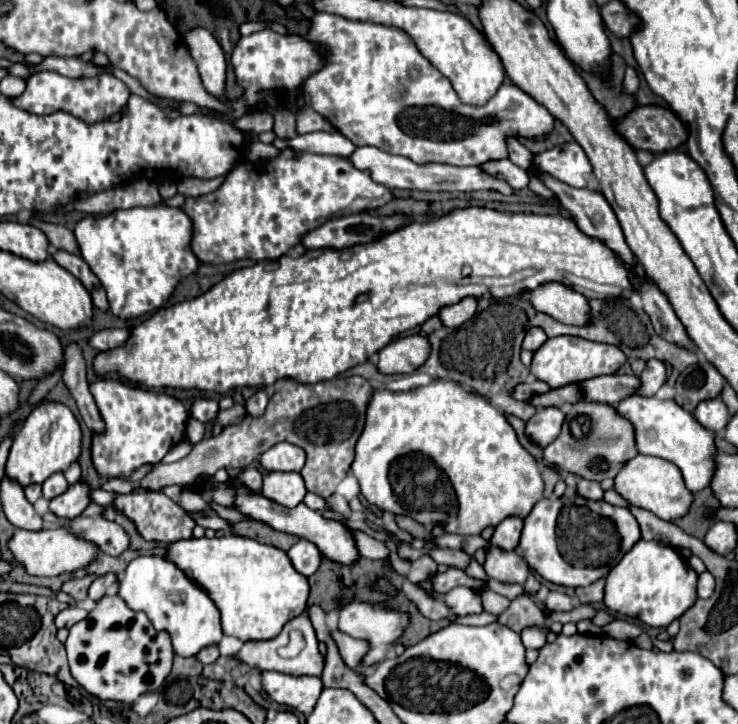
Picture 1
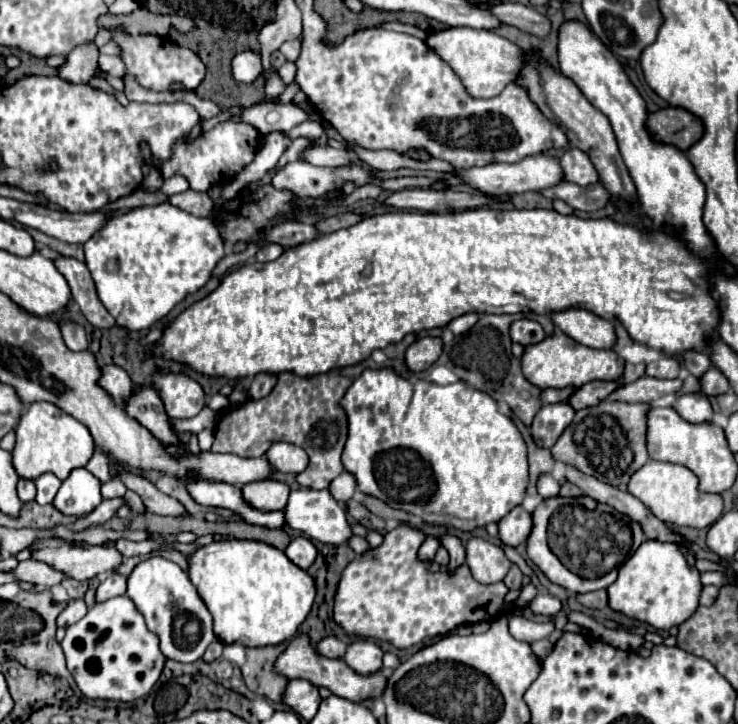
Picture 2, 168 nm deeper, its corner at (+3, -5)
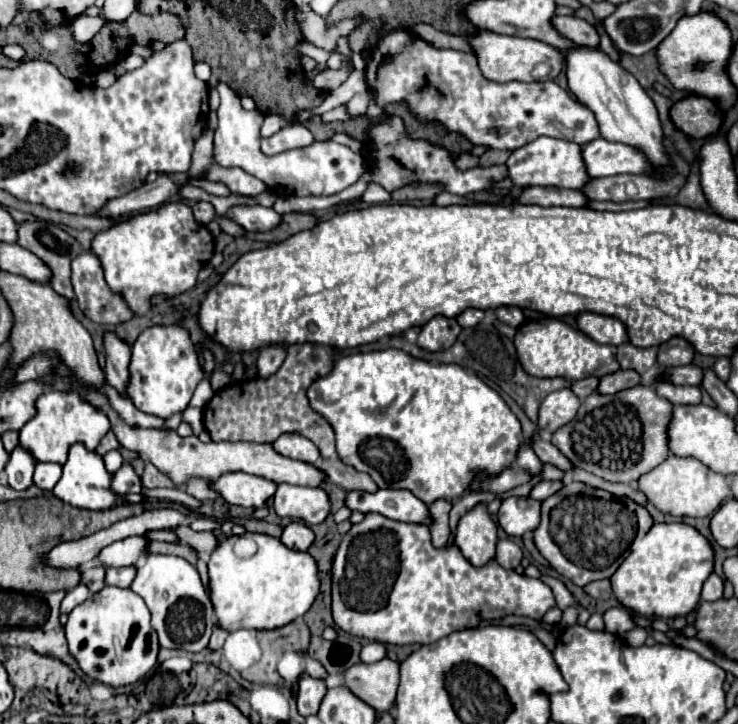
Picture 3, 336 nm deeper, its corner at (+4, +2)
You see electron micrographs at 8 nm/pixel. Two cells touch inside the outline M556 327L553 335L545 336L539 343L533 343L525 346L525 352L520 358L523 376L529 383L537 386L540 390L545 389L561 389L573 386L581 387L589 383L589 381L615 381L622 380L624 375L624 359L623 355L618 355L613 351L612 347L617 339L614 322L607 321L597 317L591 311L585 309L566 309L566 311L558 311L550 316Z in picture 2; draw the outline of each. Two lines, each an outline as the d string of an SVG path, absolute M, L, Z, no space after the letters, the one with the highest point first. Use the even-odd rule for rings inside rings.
M566 309L550 316L556 329L592 349L612 349L617 336L614 322L585 309Z
M559 329L554 330L553 335L545 336L539 343L525 346L524 350L520 358L523 376L540 390L570 386L578 388L594 380L622 380L624 375L623 355L618 355L613 349L592 349L581 345Z

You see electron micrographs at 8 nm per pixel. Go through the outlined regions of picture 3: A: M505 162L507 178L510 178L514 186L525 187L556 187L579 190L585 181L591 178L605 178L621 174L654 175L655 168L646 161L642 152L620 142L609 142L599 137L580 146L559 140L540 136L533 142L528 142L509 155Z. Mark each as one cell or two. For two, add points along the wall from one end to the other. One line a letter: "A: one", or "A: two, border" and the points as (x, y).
A: two, border (582, 146), (580, 149), (580, 159), (583, 162), (584, 170), (591, 177)

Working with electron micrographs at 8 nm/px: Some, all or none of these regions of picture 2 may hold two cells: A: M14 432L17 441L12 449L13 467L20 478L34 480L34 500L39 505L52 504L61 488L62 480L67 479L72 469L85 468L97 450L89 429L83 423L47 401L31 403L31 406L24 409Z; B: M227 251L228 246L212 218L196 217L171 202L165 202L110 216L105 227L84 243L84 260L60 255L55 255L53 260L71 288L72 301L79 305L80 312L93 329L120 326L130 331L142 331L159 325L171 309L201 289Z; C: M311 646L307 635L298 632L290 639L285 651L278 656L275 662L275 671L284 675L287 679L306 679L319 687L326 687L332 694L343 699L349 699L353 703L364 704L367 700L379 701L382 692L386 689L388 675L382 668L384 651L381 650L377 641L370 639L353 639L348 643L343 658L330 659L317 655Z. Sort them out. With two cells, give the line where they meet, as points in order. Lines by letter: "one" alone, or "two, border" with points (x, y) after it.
A: two, border (33, 479), (45, 472), (52, 472), (61, 480)
B: two, border (84, 260), (94, 283), (97, 296), (114, 319), (116, 325)
C: two, border (342, 660), (361, 674), (369, 674), (375, 670), (382, 669)

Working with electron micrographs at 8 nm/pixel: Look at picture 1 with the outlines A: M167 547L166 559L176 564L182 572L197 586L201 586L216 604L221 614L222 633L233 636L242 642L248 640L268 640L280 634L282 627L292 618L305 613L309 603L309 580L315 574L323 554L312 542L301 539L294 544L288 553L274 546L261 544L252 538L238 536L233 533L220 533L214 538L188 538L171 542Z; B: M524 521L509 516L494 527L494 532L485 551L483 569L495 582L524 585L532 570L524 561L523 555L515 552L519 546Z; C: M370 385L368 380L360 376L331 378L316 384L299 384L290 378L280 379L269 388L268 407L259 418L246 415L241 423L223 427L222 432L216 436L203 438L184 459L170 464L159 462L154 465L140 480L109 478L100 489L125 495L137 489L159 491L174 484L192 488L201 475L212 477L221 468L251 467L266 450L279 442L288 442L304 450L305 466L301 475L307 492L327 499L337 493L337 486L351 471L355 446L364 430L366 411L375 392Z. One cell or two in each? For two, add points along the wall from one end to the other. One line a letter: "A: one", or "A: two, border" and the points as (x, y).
A: two, border (287, 553), (286, 555), (291, 564), (306, 577)
B: two, border (488, 547), (495, 546), (504, 551), (514, 550)
C: one

